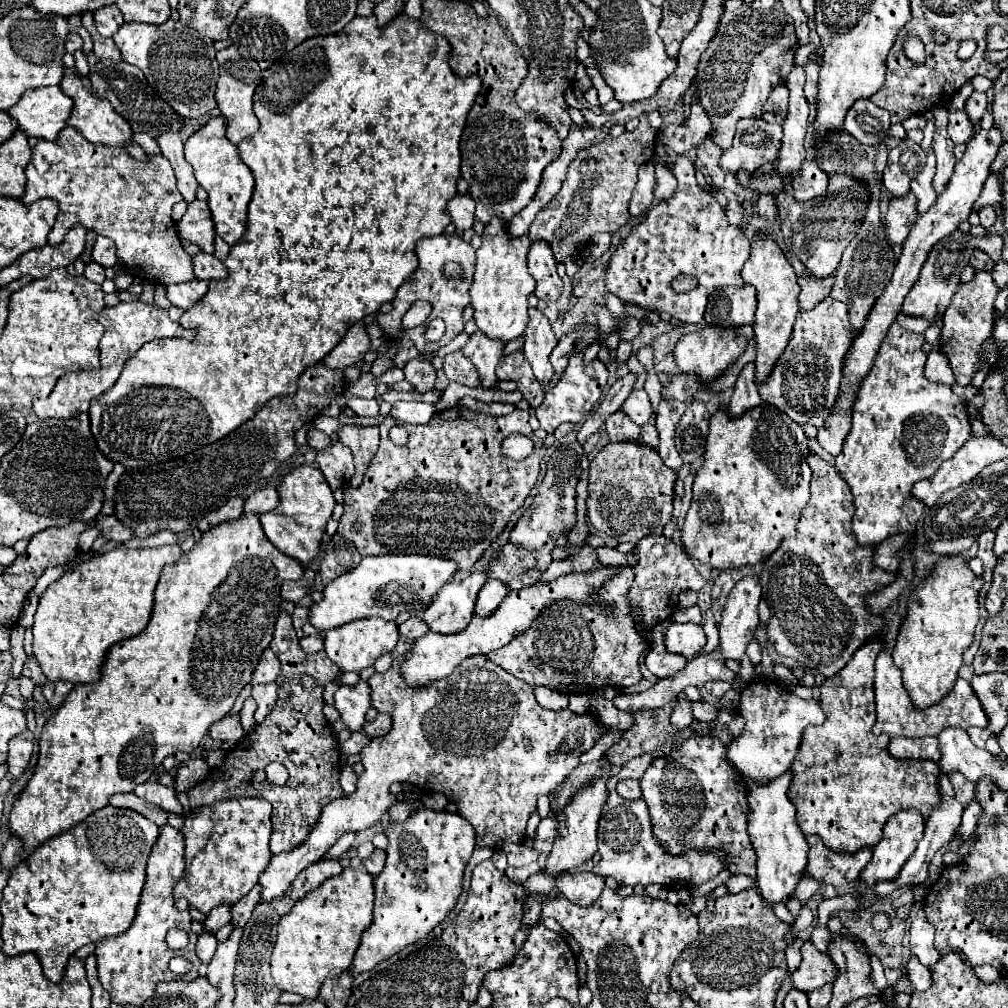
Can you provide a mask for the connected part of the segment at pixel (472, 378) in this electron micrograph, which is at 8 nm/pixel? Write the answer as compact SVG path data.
M455 351L443 357L443 371L449 381L457 381L469 387L479 387L479 375L475 367L465 357L461 357L461 351Z

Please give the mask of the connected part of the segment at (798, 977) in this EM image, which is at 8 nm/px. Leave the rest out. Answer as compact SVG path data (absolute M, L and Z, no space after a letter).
M805 941L801 947L801 957L801 965L791 973L791 983L795 989L809 993L835 979L837 967L833 965L831 957L815 949L811 941Z

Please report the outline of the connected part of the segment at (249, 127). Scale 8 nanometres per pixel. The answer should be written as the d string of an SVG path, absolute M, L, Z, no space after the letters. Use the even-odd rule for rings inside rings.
M233 45L219 51L217 61L219 61L219 81L215 91L217 107L227 117L227 139L233 143L239 143L259 129L259 121L255 119L255 113L251 111L251 107L253 107L255 89L263 81L263 71L255 63L251 63L251 59L243 59L243 55L239 55L239 51L235 51Z

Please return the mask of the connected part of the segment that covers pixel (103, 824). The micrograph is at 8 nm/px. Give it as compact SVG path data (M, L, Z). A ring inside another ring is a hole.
M107 805L91 813L85 821L71 827L69 831L39 845L23 863L19 863L11 871L7 887L3 889L3 953L35 953L43 965L45 977L53 983L59 983L65 975L69 957L79 947L111 935L125 933L131 927L147 879L147 857L157 837L159 827L147 817L139 815L137 811Z

